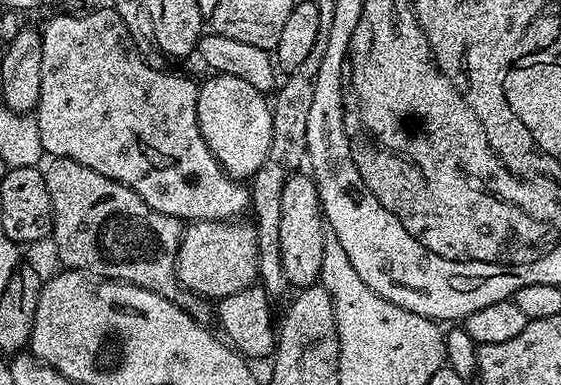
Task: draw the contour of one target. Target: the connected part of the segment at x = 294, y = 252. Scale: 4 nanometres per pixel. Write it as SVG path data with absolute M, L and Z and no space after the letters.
M307 172L289 176L281 191L281 264L292 287L313 286L319 282L321 255L325 248L324 225L323 205L319 202L314 177Z

